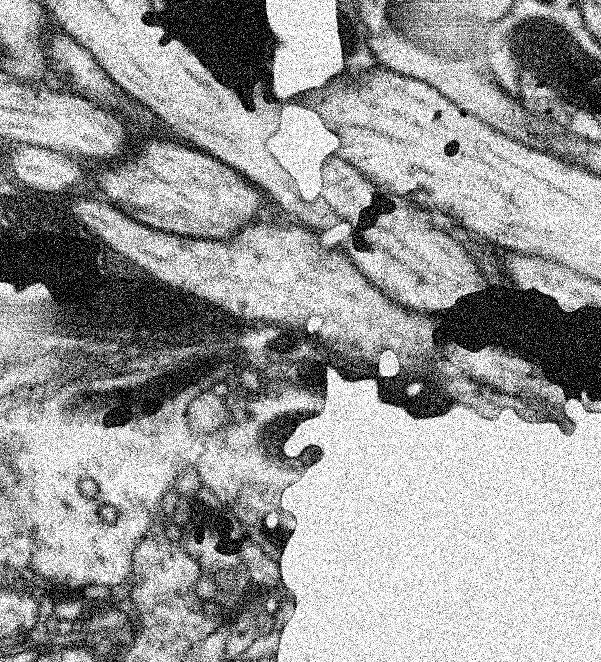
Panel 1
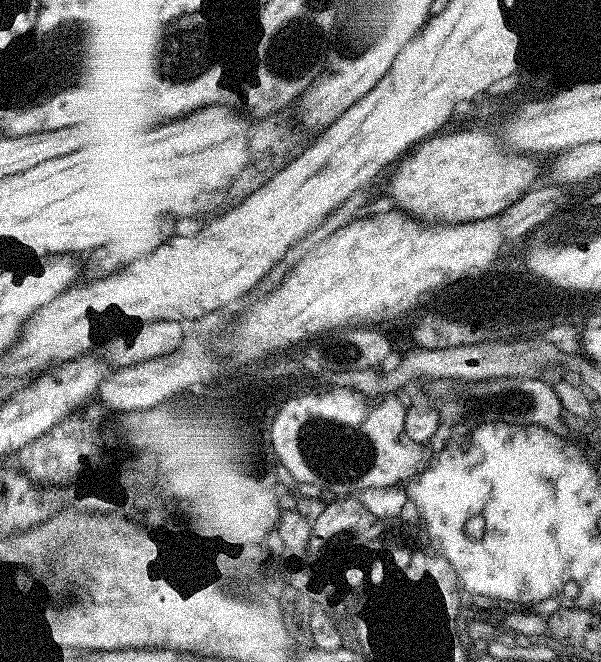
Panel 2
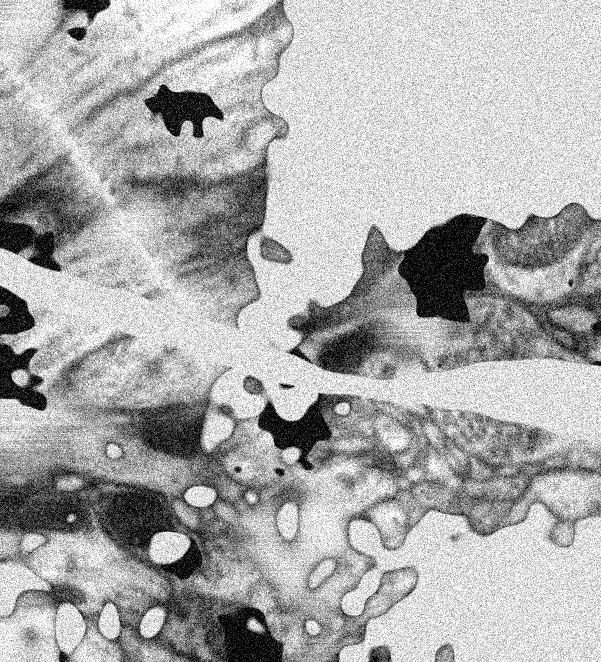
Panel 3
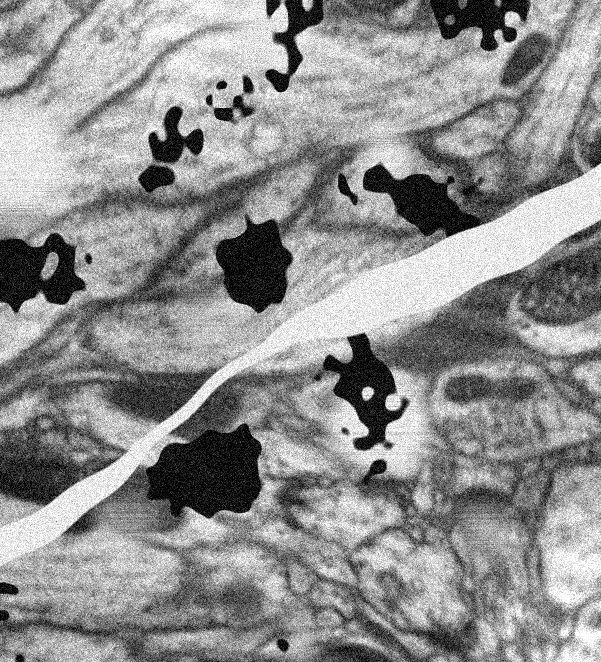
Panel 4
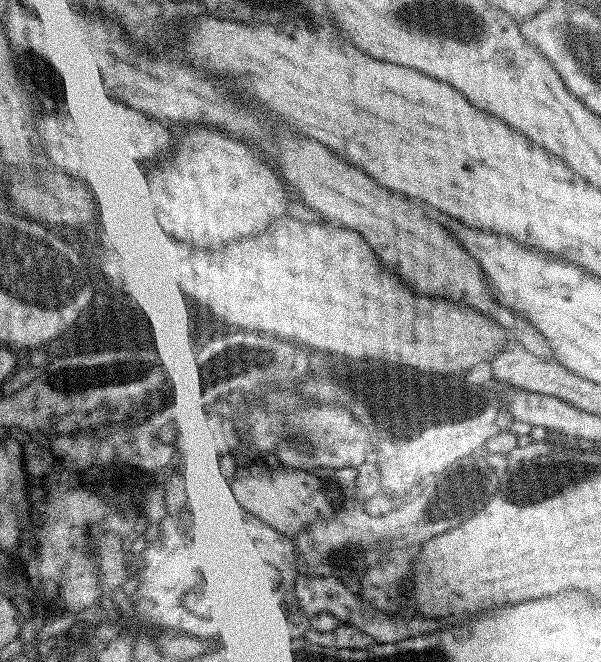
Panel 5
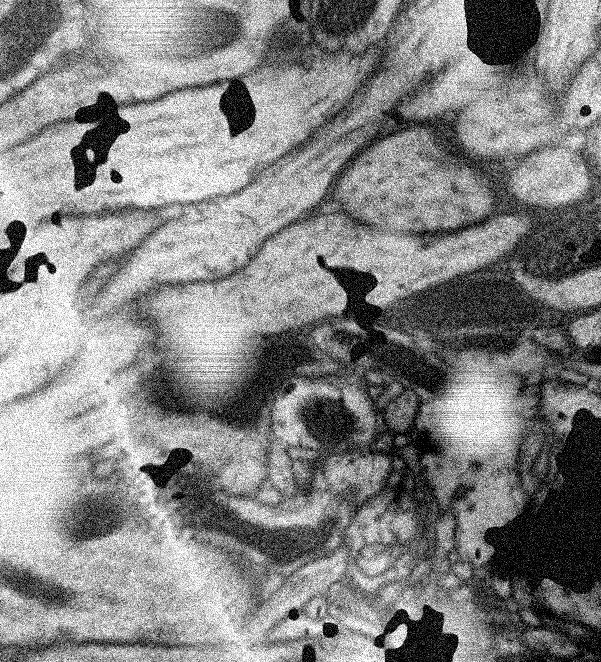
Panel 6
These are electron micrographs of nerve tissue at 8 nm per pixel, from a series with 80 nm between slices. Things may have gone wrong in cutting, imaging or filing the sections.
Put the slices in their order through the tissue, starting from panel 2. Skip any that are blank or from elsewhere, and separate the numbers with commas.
2, 1, 6, 5, 4, 3

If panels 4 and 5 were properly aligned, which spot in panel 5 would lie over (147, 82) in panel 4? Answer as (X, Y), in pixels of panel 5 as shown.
(472, 113)

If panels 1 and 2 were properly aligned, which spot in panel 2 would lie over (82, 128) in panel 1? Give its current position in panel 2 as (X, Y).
(526, 132)

